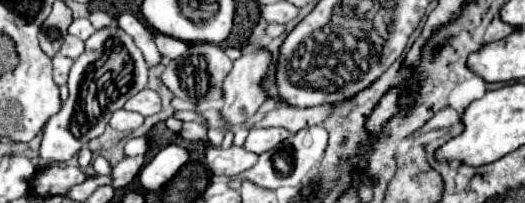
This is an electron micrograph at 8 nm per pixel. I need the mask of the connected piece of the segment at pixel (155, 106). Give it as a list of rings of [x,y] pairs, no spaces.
[[[143,89],[139,91],[135,97],[131,97],[125,107],[127,111],[135,111],[135,113],[141,113],[143,117],[149,117],[149,115],[155,115],[161,111],[161,99],[155,91],[151,89]]]

